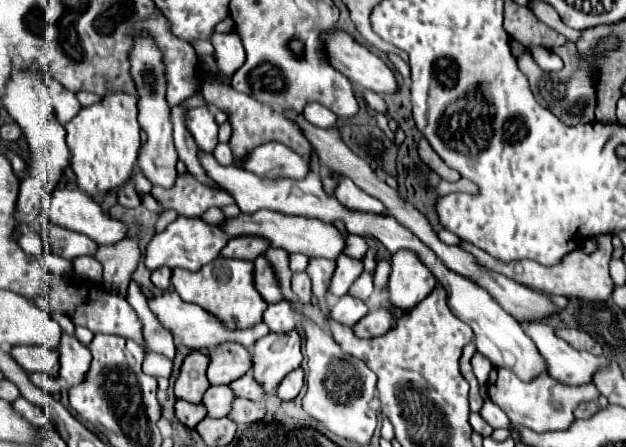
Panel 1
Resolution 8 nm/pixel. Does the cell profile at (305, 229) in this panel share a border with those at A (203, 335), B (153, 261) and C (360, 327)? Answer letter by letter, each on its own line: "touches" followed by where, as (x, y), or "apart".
A: apart
B: touches (223, 231)
C: apart

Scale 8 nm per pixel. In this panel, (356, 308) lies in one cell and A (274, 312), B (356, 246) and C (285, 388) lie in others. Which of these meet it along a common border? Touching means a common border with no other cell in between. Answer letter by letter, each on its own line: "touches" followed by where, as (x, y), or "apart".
A: apart
B: apart
C: apart

